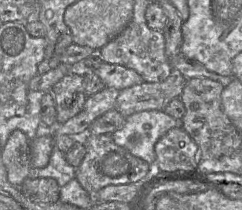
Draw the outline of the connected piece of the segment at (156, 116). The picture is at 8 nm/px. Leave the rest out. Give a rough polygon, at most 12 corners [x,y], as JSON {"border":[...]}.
{"border":[[163,110],[126,117],[114,142],[154,166],[155,144],[181,126]]}

